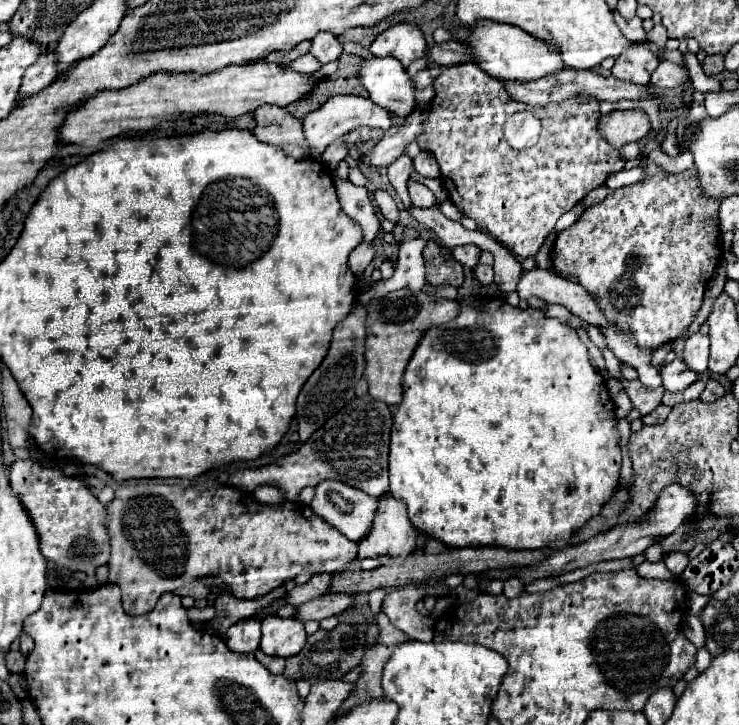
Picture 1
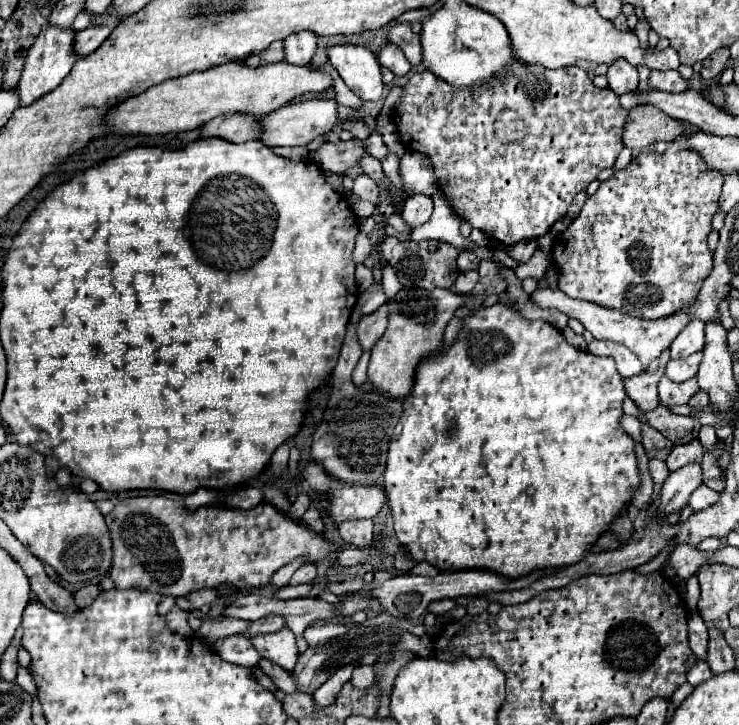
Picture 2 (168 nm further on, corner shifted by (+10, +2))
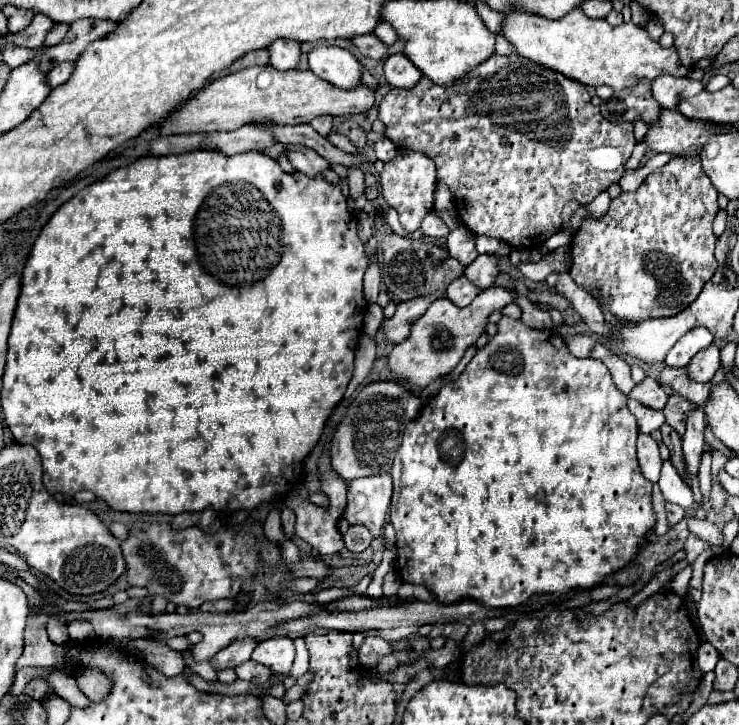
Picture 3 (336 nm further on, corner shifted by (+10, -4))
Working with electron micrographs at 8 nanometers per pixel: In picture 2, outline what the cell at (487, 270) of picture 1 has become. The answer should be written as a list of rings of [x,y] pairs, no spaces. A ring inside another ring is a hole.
[[[476,270],[460,272],[460,276],[456,278],[456,284],[454,284],[454,292],[456,294],[470,294],[476,282],[478,282],[478,272]]]

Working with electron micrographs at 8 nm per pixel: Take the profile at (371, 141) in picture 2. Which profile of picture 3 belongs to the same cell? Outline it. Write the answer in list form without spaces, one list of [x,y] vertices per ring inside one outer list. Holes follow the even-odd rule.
[[[330,132],[330,136],[328,136],[328,140],[334,144],[334,146],[338,146],[338,148],[342,148],[344,152],[348,152],[348,154],[356,154],[358,152],[358,148],[346,138],[346,136],[342,136],[342,134],[336,134],[336,132]]]

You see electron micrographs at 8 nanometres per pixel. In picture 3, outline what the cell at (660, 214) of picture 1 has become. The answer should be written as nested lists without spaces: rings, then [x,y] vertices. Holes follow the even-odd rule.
[[[674,156],[666,166],[644,178],[638,190],[612,198],[602,218],[586,218],[570,242],[570,276],[586,292],[600,290],[598,302],[620,320],[640,322],[648,318],[668,318],[692,304],[704,282],[716,272],[712,222],[718,214],[718,192],[702,170],[698,156]]]

